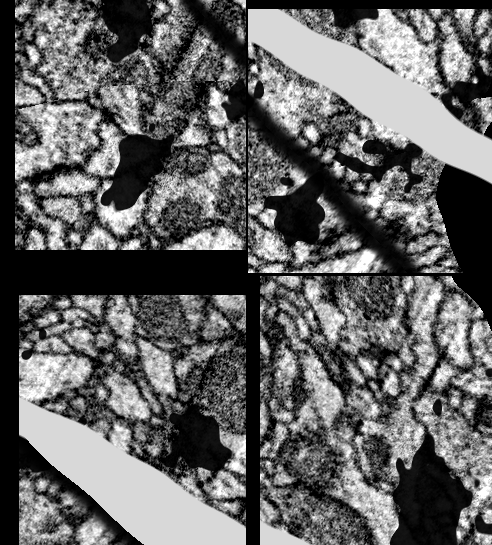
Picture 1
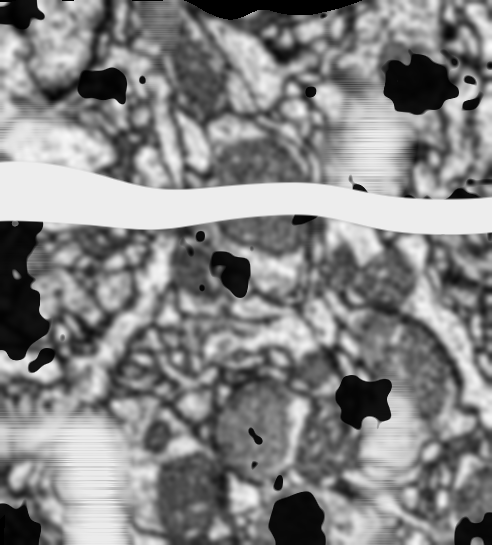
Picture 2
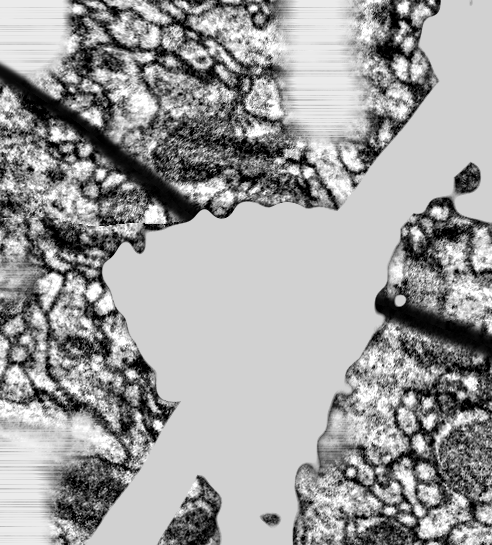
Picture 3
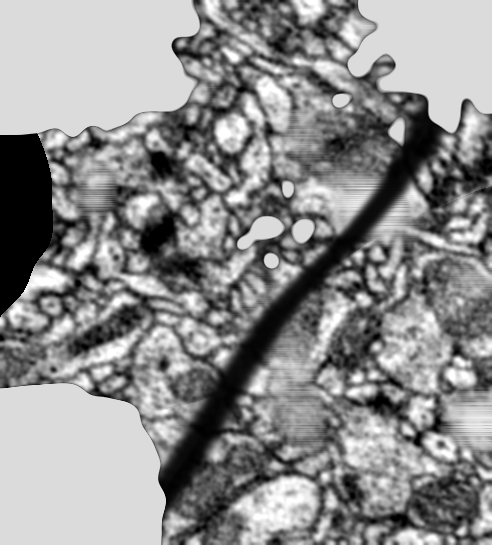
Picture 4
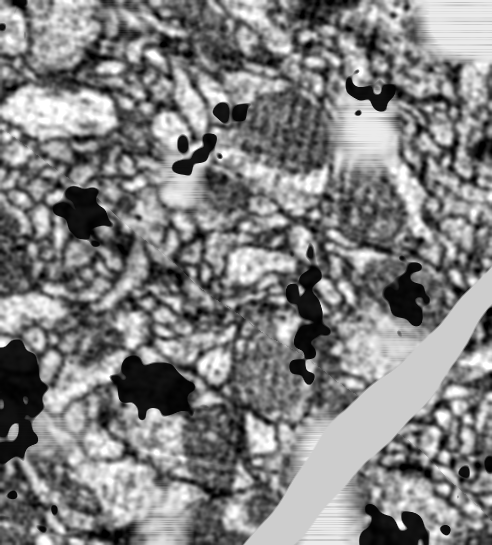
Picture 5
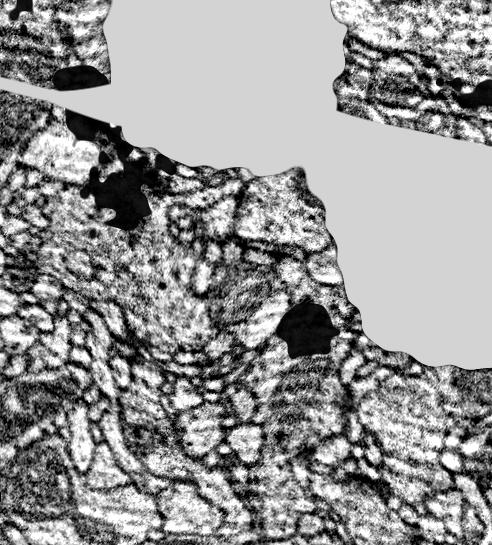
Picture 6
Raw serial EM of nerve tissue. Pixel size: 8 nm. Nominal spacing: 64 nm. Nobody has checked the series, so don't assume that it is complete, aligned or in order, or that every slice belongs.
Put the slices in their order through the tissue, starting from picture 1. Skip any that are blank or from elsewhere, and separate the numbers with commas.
1, 2, 5, 4, 3, 6

